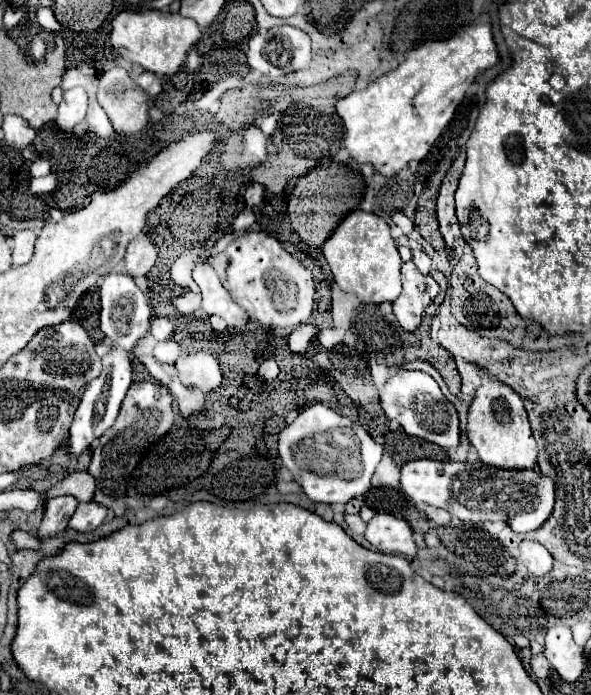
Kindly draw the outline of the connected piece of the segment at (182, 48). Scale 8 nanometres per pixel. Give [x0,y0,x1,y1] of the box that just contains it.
[112,11,200,75]

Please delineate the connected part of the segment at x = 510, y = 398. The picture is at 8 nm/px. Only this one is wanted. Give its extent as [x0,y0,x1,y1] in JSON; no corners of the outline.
[466,365,536,469]

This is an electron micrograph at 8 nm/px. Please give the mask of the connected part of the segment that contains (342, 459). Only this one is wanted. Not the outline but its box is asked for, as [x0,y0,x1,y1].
[278,405,382,503]

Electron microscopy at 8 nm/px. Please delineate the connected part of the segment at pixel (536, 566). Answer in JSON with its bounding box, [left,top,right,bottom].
[520,541,554,575]

